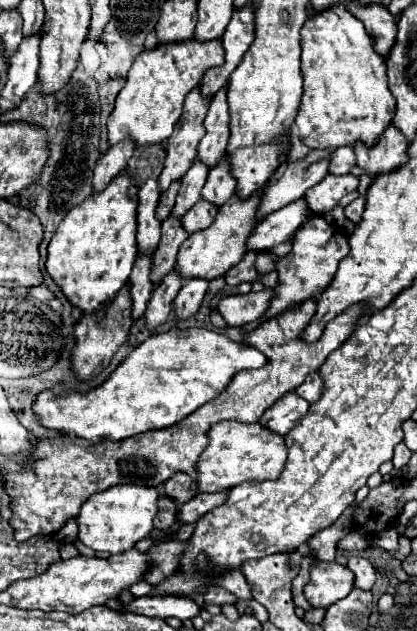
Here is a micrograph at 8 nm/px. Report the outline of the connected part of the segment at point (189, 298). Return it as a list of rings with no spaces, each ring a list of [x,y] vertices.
[[[193,277],[193,279],[187,279],[183,283],[179,295],[175,297],[175,315],[177,315],[177,319],[187,319],[193,313],[197,313],[201,301],[205,297],[207,287],[209,287],[209,281],[201,279],[201,277]]]

